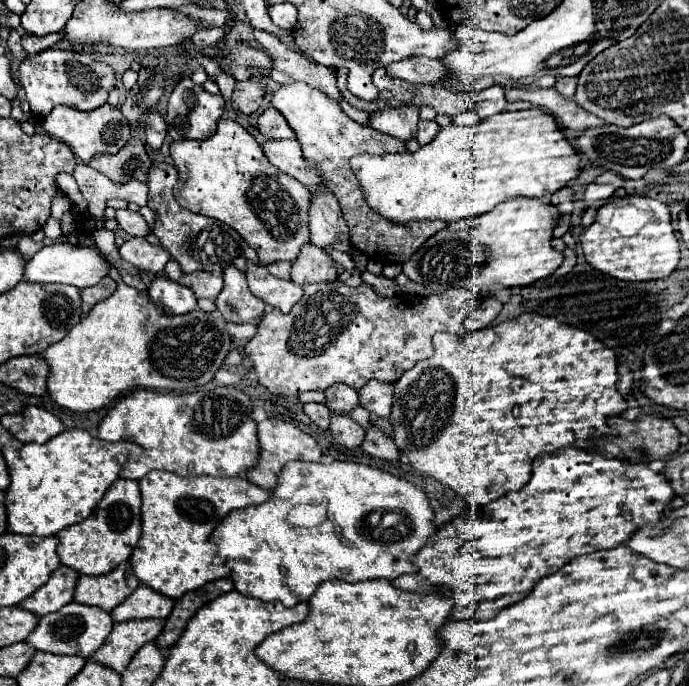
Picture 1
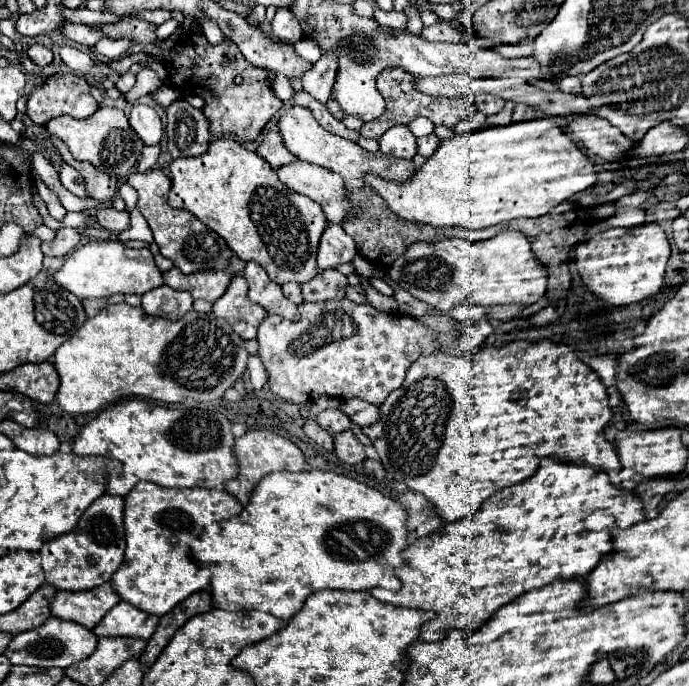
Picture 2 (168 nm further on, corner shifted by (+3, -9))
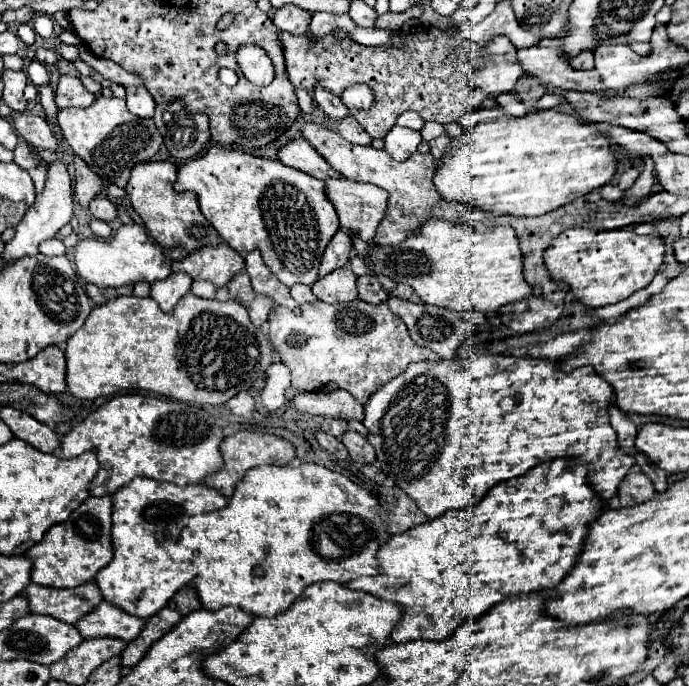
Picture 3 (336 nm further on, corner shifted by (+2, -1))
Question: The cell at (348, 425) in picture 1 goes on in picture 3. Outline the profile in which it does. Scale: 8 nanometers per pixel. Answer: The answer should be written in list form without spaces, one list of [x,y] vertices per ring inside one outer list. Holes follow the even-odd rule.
[[[352,430],[346,432],[342,436],[342,442],[344,442],[344,446],[346,446],[352,462],[360,462],[360,464],[372,464],[374,462],[374,448],[358,432],[352,432]]]

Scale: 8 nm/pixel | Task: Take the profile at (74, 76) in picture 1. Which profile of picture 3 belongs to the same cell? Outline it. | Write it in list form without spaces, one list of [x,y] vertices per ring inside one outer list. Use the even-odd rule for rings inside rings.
[[[60,76],[58,80],[58,88],[56,88],[56,106],[62,108],[70,108],[70,106],[78,106],[78,108],[86,108],[94,102],[94,94],[86,92],[86,88],[82,86],[80,78],[74,76]]]

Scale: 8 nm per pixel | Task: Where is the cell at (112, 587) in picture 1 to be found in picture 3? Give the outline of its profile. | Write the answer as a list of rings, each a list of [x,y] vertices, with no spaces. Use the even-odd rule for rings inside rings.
[[[30,582],[22,594],[28,598],[32,614],[52,616],[66,624],[76,624],[102,602],[96,582],[86,582],[76,588],[48,588]]]

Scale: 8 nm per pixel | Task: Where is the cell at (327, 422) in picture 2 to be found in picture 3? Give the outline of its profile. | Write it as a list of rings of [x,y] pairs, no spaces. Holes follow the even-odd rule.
[[[324,418],[320,430],[326,432],[326,434],[330,434],[330,436],[340,438],[340,436],[348,430],[348,422],[344,422],[344,420],[340,420],[340,418]]]

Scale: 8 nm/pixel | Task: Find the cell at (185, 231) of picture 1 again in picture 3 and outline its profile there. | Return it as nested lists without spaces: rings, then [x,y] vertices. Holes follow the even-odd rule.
[[[158,160],[158,162],[142,162],[134,166],[132,176],[128,180],[128,186],[124,188],[132,208],[140,214],[144,220],[150,236],[162,246],[162,248],[172,248],[176,244],[182,244],[188,252],[202,248],[202,246],[216,246],[220,242],[220,236],[212,228],[210,222],[202,216],[198,208],[198,198],[194,192],[176,192],[174,182],[176,182],[176,164],[168,160]]]

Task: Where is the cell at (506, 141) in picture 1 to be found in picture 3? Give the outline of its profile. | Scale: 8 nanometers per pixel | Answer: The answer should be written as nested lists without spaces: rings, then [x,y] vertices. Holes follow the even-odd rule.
[[[556,109],[529,113],[521,117],[503,115],[476,124],[472,130],[454,138],[450,154],[444,156],[434,176],[436,190],[446,200],[466,202],[482,212],[512,214],[512,216],[542,216],[560,206],[574,202],[588,192],[606,186],[616,174],[618,160],[608,138],[598,138],[579,117]]]

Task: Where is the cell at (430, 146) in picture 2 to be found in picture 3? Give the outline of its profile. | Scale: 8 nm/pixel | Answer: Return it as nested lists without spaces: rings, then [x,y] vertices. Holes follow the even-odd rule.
[[[440,136],[440,138],[434,138],[430,142],[430,154],[440,162],[446,154],[448,154],[448,148],[450,148],[450,142],[452,138],[450,136]]]

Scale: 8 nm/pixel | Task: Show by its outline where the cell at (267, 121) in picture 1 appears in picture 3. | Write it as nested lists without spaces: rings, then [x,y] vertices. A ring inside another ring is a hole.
[[[296,138],[288,146],[284,146],[278,152],[278,160],[282,164],[302,170],[318,180],[330,180],[334,176],[340,176],[304,138]]]

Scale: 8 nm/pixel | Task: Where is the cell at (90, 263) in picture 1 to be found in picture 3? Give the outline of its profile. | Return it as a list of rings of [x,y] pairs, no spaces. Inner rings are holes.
[[[122,224],[108,240],[84,238],[76,246],[76,272],[90,284],[100,288],[118,288],[134,282],[156,282],[172,274],[170,256],[164,254],[162,246],[152,242],[142,224]]]

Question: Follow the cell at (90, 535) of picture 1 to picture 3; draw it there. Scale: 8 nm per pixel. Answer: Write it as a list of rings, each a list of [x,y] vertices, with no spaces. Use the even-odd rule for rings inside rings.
[[[90,496],[86,502],[78,506],[70,514],[70,518],[62,524],[54,524],[42,538],[42,542],[34,544],[24,556],[32,560],[30,580],[34,584],[50,586],[50,588],[74,588],[78,584],[90,582],[98,570],[102,570],[112,560],[112,542],[110,542],[110,528],[112,528],[112,498]]]

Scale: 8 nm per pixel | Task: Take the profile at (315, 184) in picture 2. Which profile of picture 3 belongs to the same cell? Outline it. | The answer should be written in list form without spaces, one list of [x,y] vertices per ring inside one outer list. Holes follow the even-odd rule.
[[[330,178],[326,180],[326,194],[334,208],[338,210],[340,218],[340,228],[352,236],[362,238],[366,244],[372,244],[372,238],[376,234],[376,226],[386,214],[386,200],[388,194],[386,190],[374,186],[374,184],[362,184],[362,182],[352,182],[348,178]]]

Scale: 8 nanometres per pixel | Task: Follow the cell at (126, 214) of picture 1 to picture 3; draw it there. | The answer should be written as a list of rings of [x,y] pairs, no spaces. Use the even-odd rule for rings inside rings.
[[[96,196],[90,202],[88,210],[94,214],[94,218],[100,218],[104,222],[110,222],[110,220],[116,218],[116,206],[108,198],[104,198],[104,196]]]

